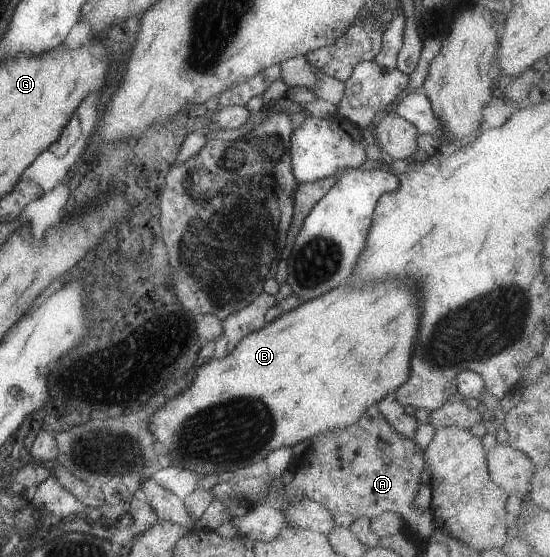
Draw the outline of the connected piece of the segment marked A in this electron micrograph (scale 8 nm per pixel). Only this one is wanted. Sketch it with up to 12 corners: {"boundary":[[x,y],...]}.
{"boundary":[[375,404],[320,433],[268,507],[412,526],[423,452]]}

